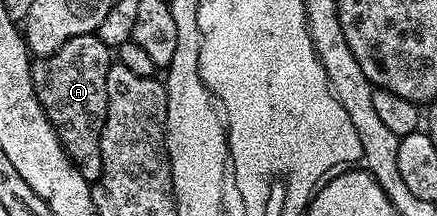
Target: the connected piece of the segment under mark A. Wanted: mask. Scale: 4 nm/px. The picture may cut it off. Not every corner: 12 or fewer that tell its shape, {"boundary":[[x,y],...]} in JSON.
{"boundary":[[96,33],[37,60],[32,82],[64,150],[104,174],[113,50]]}

